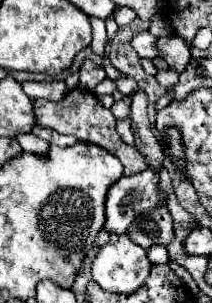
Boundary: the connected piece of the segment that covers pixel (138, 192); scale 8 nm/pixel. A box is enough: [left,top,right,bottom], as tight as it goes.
[107,173,167,233]

